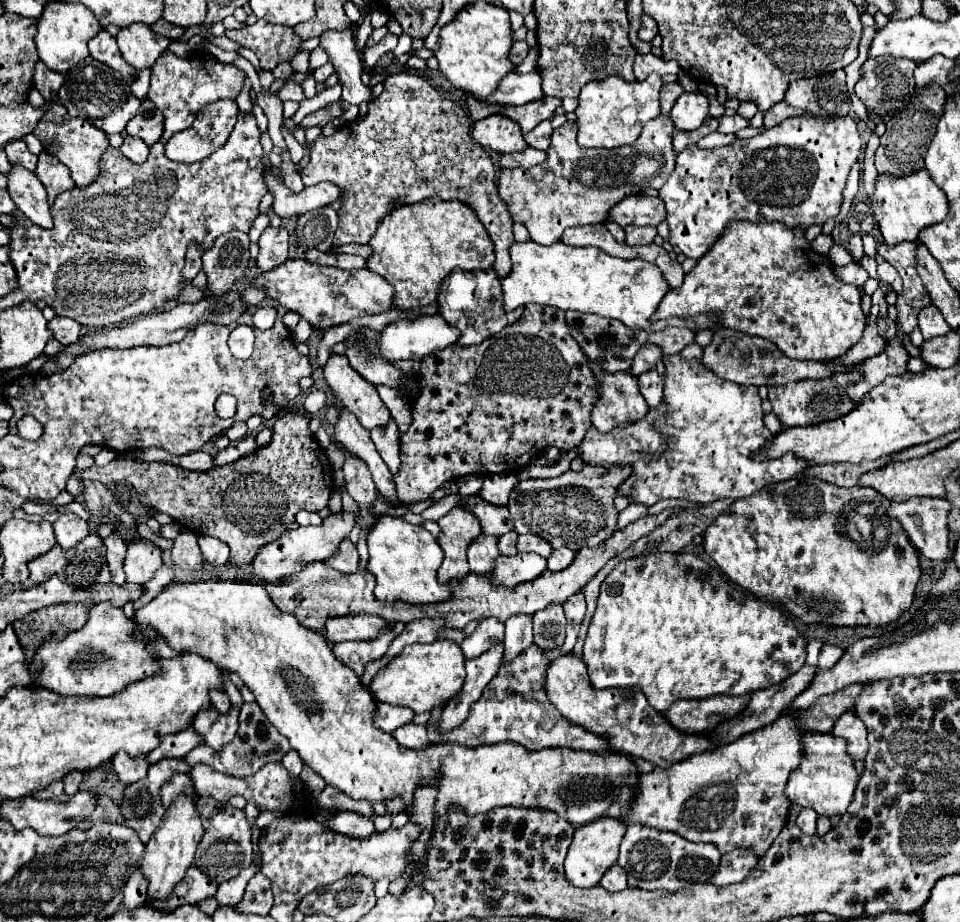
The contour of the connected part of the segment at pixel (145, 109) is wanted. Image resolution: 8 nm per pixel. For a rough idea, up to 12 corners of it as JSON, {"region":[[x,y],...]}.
{"region":[[141,101],[125,131],[151,147],[163,133],[163,113]]}

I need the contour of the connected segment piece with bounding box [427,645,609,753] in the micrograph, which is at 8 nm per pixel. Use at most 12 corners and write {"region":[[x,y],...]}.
{"region":[[543,649],[503,663],[461,727],[431,743],[603,753],[607,741],[547,701]]}

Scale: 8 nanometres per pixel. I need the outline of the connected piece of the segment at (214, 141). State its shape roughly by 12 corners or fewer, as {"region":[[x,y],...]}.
{"region":[[235,101],[205,105],[165,145],[171,161],[195,163],[229,137]]}

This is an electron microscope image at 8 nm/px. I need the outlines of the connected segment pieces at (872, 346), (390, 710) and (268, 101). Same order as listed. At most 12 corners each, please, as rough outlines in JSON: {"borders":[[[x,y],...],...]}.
{"borders":[[[879,306],[871,307],[865,337],[835,363],[855,363],[885,349],[877,333]],[[377,703],[375,727],[393,733],[411,723],[407,707]],[[257,93],[257,105],[269,119],[269,137],[285,147],[281,135],[283,101],[277,93]]]}

